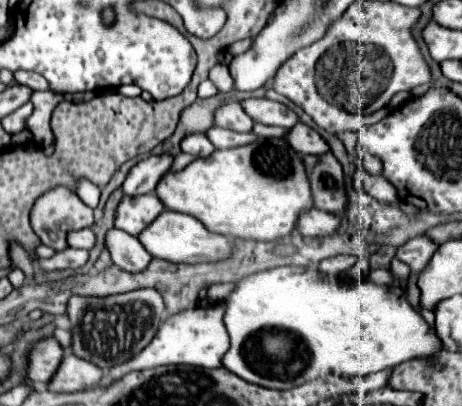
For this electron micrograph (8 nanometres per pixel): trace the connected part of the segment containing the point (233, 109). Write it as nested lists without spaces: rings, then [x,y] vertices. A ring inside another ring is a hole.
[[[230,102],[216,110],[216,126],[232,128],[236,132],[250,132],[254,120],[244,112],[244,108],[238,102]]]

